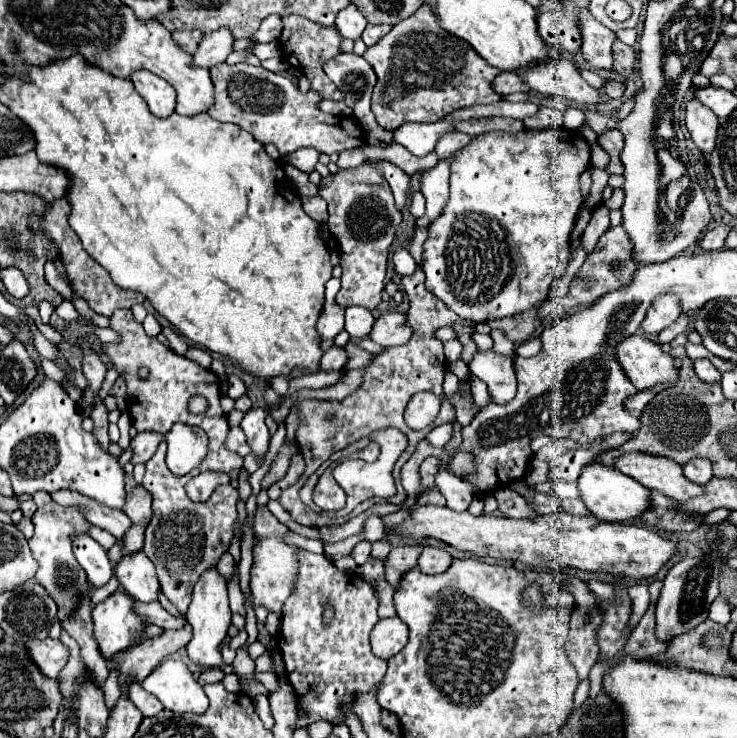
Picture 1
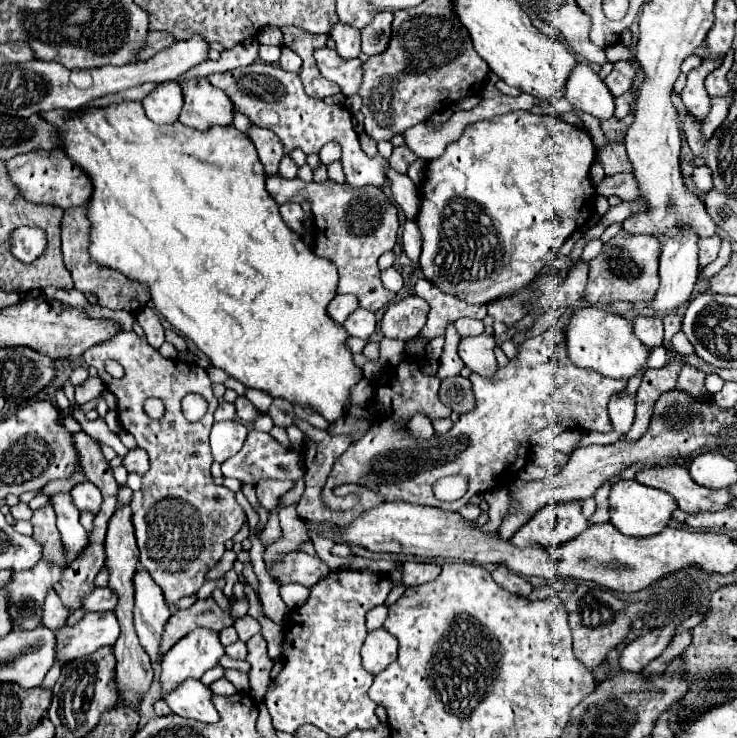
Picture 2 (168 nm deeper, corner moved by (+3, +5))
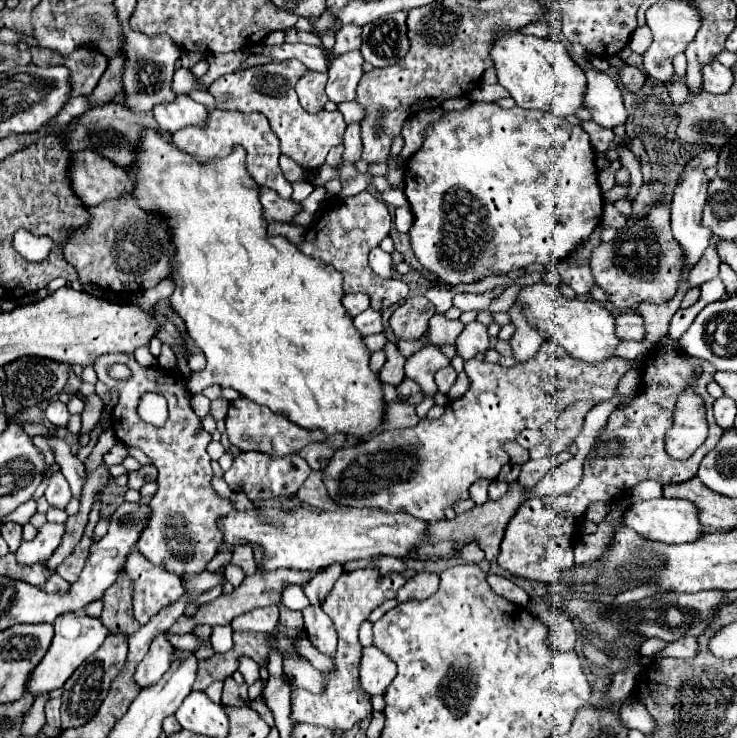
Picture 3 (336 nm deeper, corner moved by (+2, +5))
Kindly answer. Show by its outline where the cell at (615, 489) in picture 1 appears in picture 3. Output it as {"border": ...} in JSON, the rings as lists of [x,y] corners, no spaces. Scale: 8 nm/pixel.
{"border":[[[656,498],[632,504],[632,508],[624,514],[626,526],[636,530],[646,540],[658,540],[664,544],[684,544],[698,540],[706,530],[700,524],[700,508],[690,500],[678,498]]]}

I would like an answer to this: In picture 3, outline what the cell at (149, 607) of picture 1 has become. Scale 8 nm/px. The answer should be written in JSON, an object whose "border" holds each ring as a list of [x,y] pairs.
{"border":[[[54,574],[50,580],[48,580],[48,584],[44,586],[44,590],[46,592],[66,592],[68,590],[68,582],[66,580],[62,580],[58,574]]]}

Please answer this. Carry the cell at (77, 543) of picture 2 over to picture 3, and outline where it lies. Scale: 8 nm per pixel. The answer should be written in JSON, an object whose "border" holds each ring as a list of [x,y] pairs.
{"border":[[[54,472],[52,476],[50,476],[50,480],[48,480],[48,488],[46,488],[46,494],[44,494],[46,498],[48,498],[48,504],[50,506],[56,506],[56,508],[66,508],[66,504],[70,502],[70,498],[72,498],[72,494],[70,494],[70,486],[68,486],[68,482],[64,480],[64,476],[62,476],[62,472]]]}

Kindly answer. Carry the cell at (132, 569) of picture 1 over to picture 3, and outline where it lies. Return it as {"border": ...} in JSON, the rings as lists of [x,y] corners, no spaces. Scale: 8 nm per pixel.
{"border":[[[160,634],[156,640],[152,640],[148,654],[136,666],[136,672],[134,672],[134,682],[140,690],[154,686],[164,676],[164,672],[168,672],[170,654],[172,654],[172,646],[168,644],[164,634]]]}

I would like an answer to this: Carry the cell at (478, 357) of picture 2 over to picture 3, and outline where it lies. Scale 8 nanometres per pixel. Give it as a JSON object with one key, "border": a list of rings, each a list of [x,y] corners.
{"border":[[[480,322],[466,324],[464,332],[456,340],[456,350],[464,360],[472,360],[474,356],[486,352],[490,348],[490,336],[486,332],[486,326]]]}

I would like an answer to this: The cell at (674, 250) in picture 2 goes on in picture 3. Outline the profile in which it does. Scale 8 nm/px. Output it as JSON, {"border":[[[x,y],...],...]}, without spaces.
{"border":[[[684,166],[684,172],[678,178],[678,186],[674,188],[674,196],[672,196],[672,234],[674,238],[682,244],[684,254],[686,254],[686,266],[684,266],[684,280],[690,272],[690,268],[696,264],[696,260],[700,260],[702,252],[710,246],[710,236],[712,232],[708,232],[708,228],[704,228],[700,224],[700,212],[706,204],[706,188],[708,188],[708,176],[704,174],[702,168],[688,168]]]}

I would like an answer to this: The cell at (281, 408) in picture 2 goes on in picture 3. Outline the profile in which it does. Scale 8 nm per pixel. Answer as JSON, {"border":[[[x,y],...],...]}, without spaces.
{"border":[[[244,398],[230,402],[226,416],[226,434],[230,444],[236,446],[240,452],[262,452],[274,458],[298,454],[306,444],[320,442],[326,438],[322,432],[304,432],[304,428],[296,428],[296,424],[284,420],[284,416],[268,412],[268,408],[260,408],[258,404],[252,404]]]}

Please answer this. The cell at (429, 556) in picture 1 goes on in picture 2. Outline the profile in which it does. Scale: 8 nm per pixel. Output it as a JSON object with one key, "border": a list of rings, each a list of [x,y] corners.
{"border":[[[405,562],[403,564],[403,582],[405,586],[419,586],[431,582],[439,576],[439,564],[423,564],[423,562]]]}

